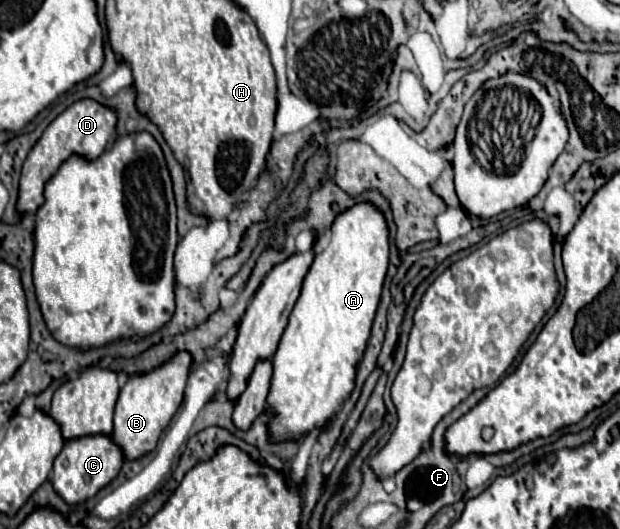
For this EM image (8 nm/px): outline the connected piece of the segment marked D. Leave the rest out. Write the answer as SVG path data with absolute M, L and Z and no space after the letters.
M81 99L69 105L63 113L59 113L49 127L43 131L41 139L35 143L31 153L25 159L25 167L21 173L21 187L19 187L19 201L17 209L21 213L27 211L37 211L43 205L43 187L47 179L59 169L63 159L67 159L71 153L79 153L87 159L99 157L107 143L109 137L113 139L117 133L117 111L109 105L103 105L95 99Z

